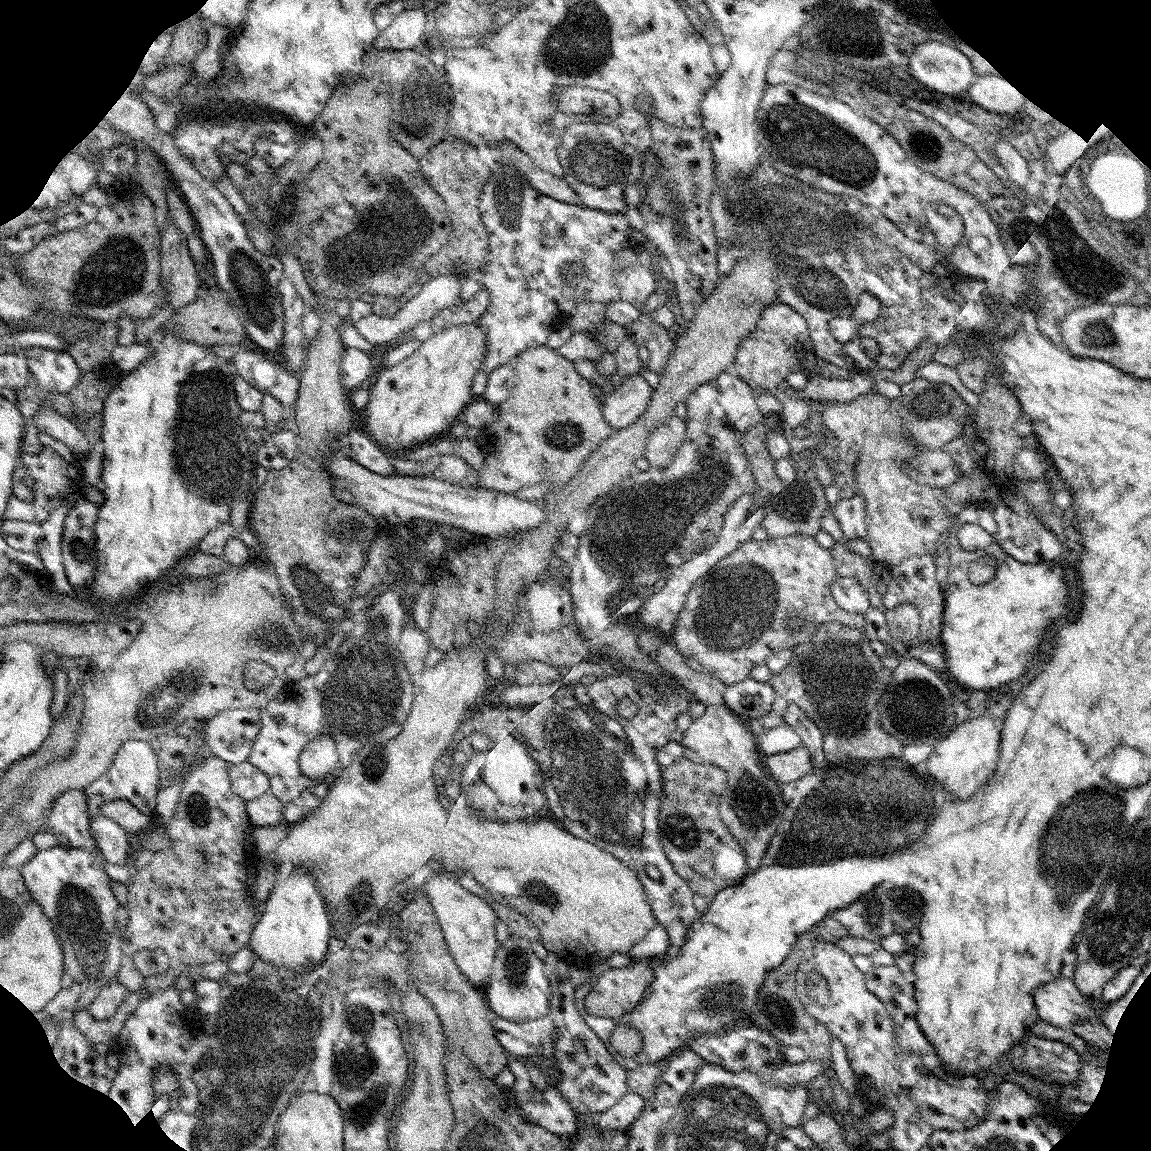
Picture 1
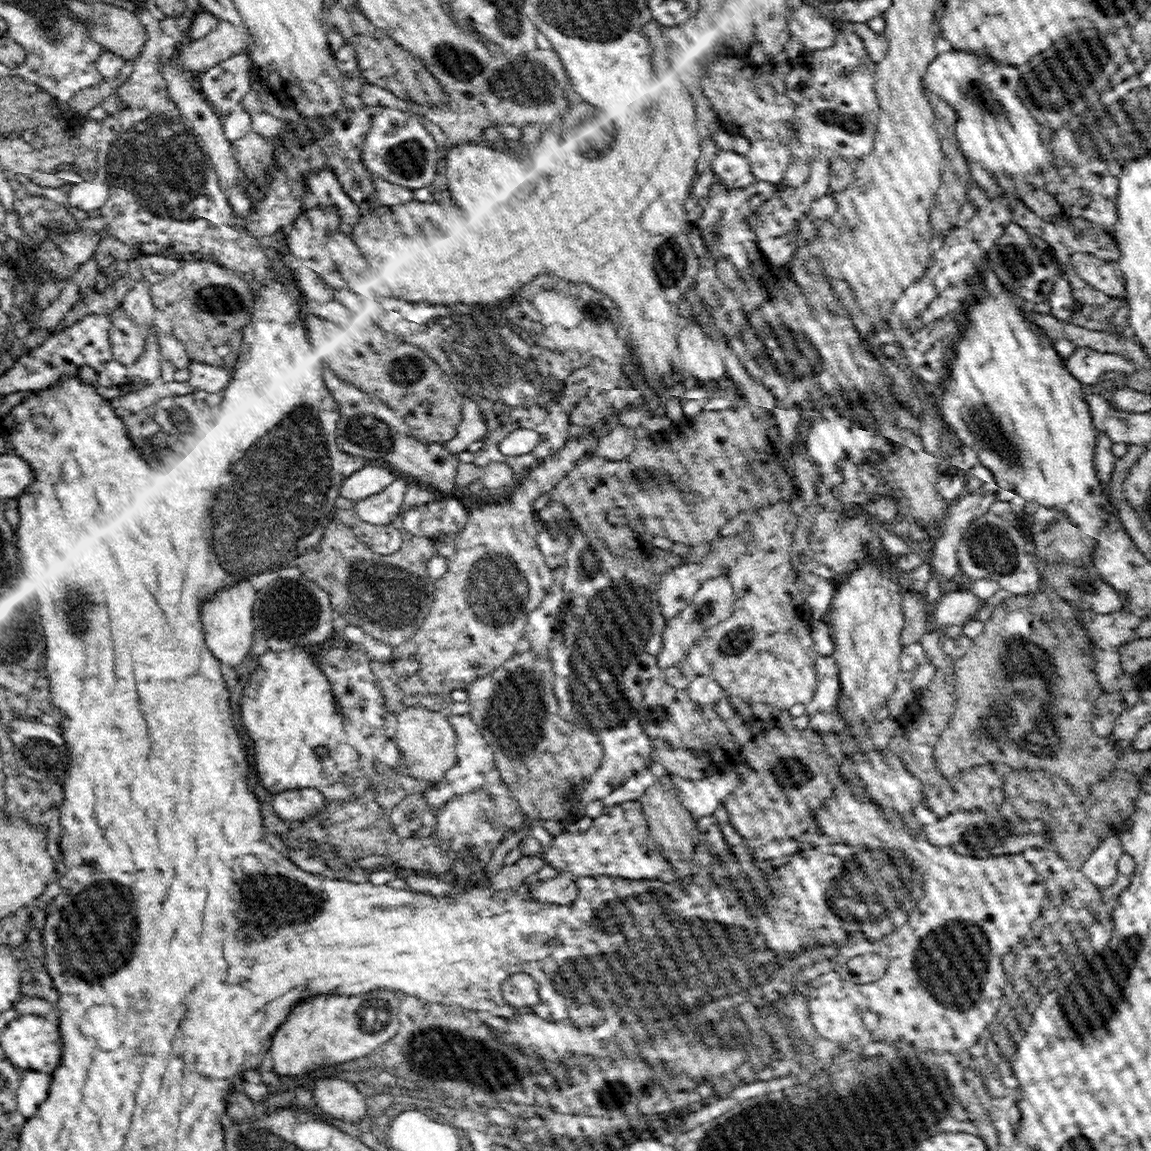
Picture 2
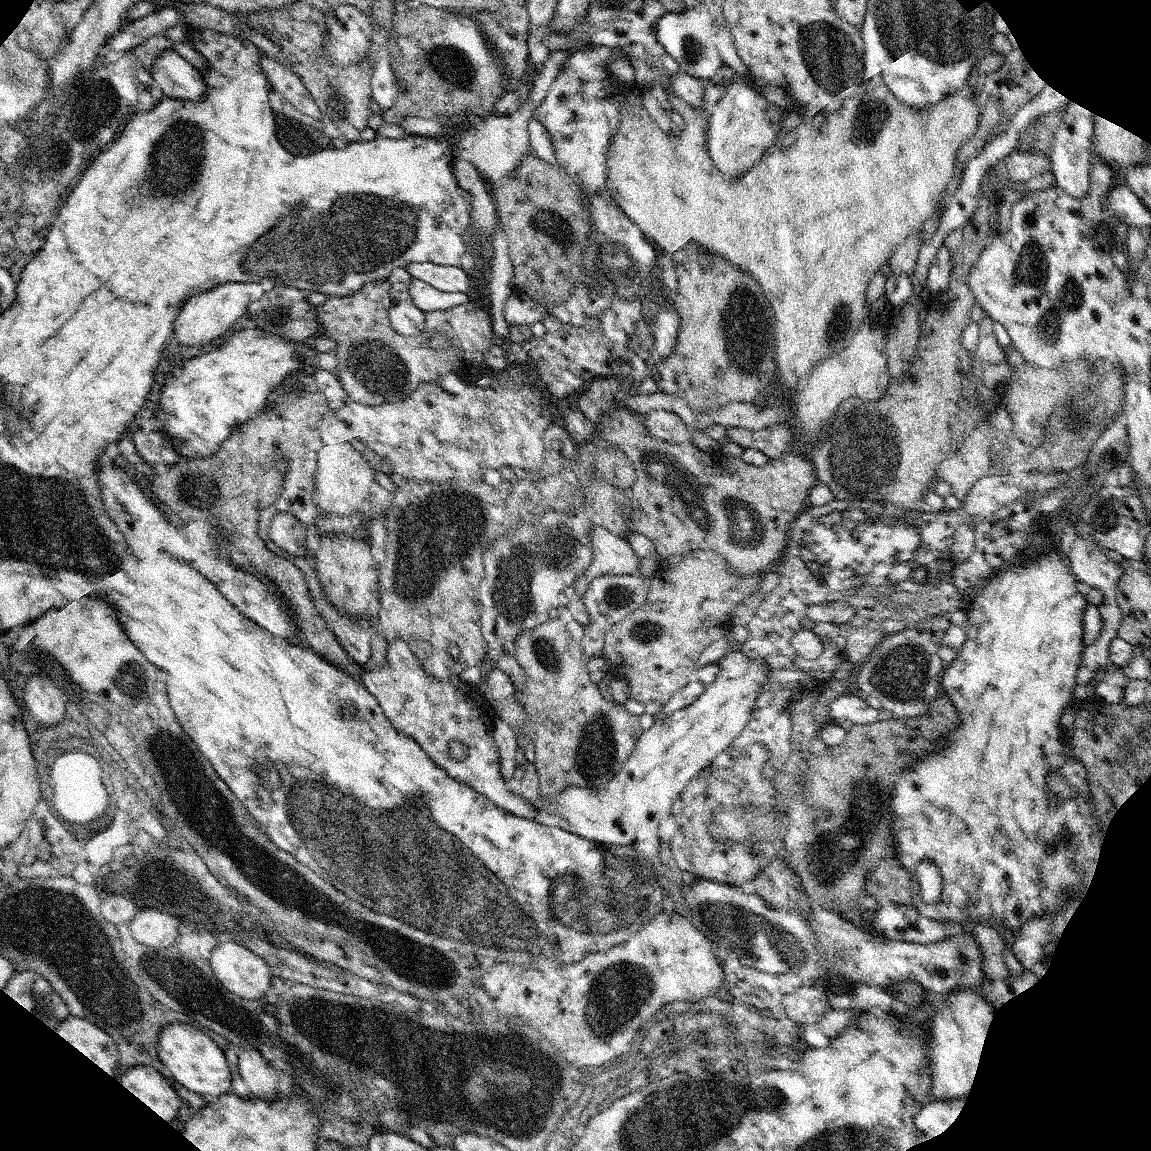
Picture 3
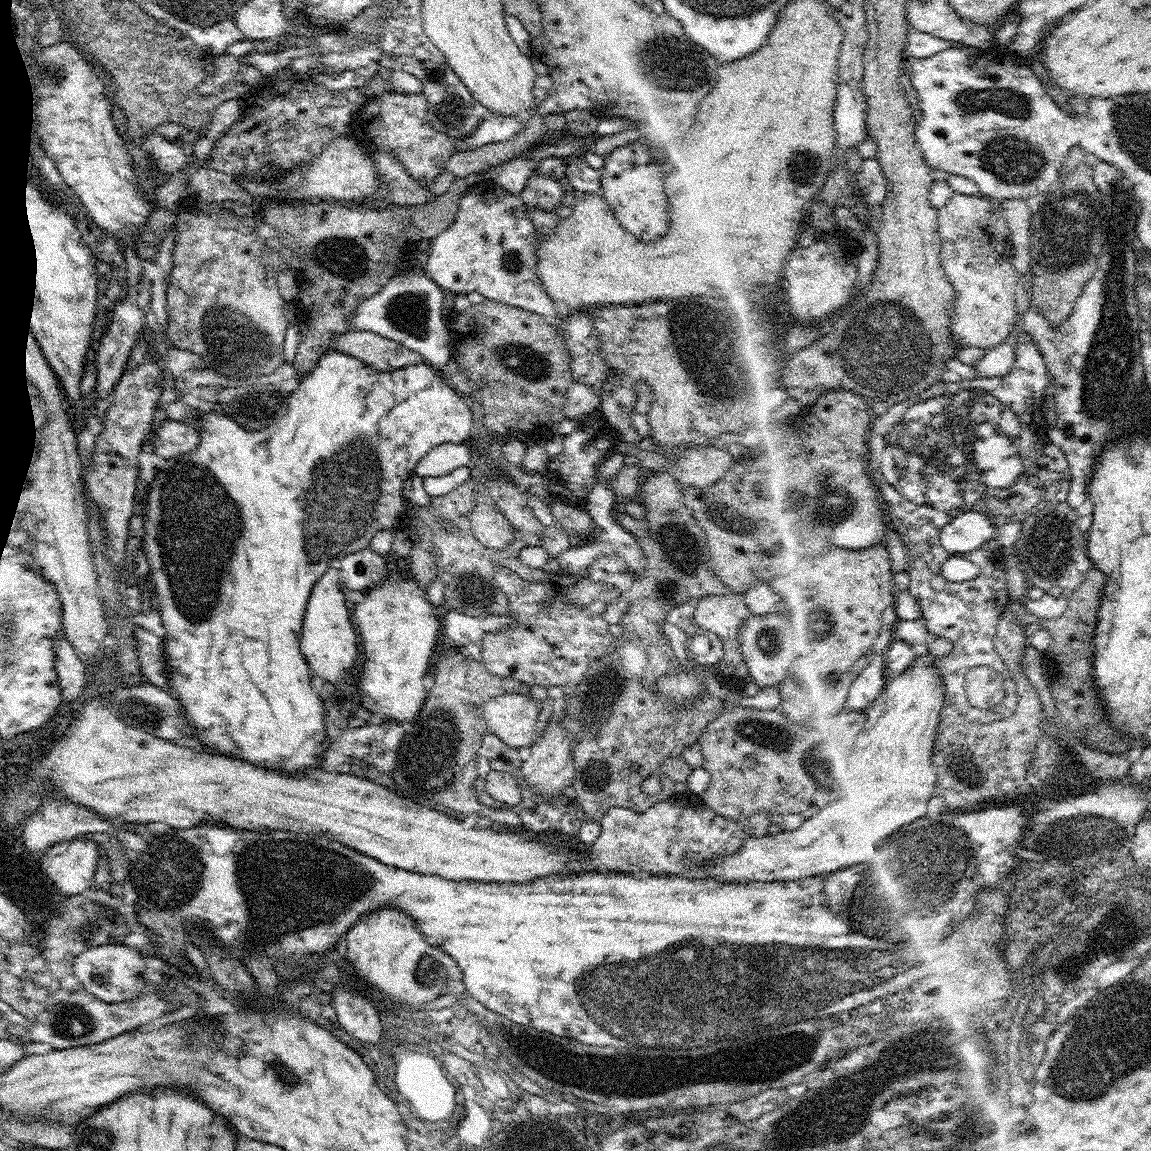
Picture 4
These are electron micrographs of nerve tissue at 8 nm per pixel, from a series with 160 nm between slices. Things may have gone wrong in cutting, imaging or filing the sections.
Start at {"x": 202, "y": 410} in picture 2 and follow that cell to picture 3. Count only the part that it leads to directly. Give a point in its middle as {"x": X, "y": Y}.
{"x": 343, "y": 95}

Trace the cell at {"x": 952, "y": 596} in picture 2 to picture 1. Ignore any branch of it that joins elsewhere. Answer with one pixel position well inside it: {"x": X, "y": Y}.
{"x": 444, "y": 290}

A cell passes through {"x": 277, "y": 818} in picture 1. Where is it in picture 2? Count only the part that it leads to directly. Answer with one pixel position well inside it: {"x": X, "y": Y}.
{"x": 734, "y": 169}

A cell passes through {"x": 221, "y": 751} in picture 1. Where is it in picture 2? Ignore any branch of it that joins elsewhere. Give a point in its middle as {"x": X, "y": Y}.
{"x": 776, "y": 222}

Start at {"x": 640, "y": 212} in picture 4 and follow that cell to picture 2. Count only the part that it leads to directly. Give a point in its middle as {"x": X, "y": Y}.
{"x": 485, "y": 184}

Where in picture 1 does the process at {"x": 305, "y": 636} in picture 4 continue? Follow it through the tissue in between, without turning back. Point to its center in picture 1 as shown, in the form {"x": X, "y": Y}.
{"x": 963, "y": 761}

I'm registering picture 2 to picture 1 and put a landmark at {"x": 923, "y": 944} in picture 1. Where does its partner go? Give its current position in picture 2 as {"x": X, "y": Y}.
{"x": 133, "y": 438}

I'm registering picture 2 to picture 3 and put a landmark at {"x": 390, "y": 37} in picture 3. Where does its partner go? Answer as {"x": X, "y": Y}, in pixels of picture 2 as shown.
{"x": 157, "y": 311}

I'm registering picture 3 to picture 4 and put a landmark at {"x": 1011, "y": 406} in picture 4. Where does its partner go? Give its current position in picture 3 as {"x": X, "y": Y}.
{"x": 933, "y": 532}

